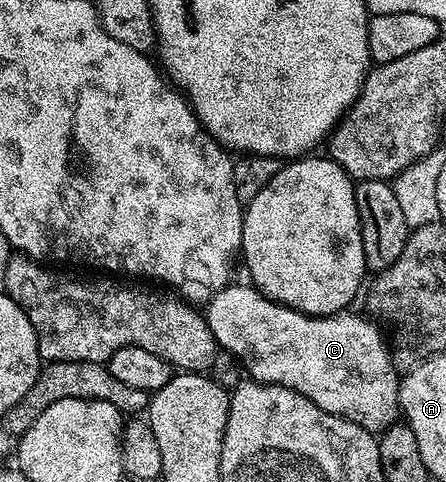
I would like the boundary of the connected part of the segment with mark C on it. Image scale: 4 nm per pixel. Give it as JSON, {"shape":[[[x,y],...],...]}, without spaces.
{"shape":[[[228,285],[222,287],[212,299],[207,300],[205,304],[205,318],[209,329],[213,333],[216,344],[232,359],[241,364],[242,370],[247,371],[252,380],[257,383],[272,383],[273,385],[281,385],[282,387],[291,387],[297,393],[304,395],[309,401],[313,401],[313,405],[317,405],[321,409],[325,409],[325,413],[333,413],[340,415],[342,419],[352,419],[357,425],[361,425],[366,431],[372,433],[382,433],[400,418],[401,412],[399,409],[399,381],[401,378],[400,372],[397,370],[397,364],[393,358],[392,352],[389,350],[389,343],[383,340],[383,335],[379,332],[380,324],[374,318],[363,315],[347,315],[351,313],[340,313],[338,315],[306,315],[300,311],[295,311],[292,307],[283,307],[279,303],[274,303],[272,299],[267,299],[262,293],[255,290],[254,286],[246,285],[247,287],[234,287]]]}

